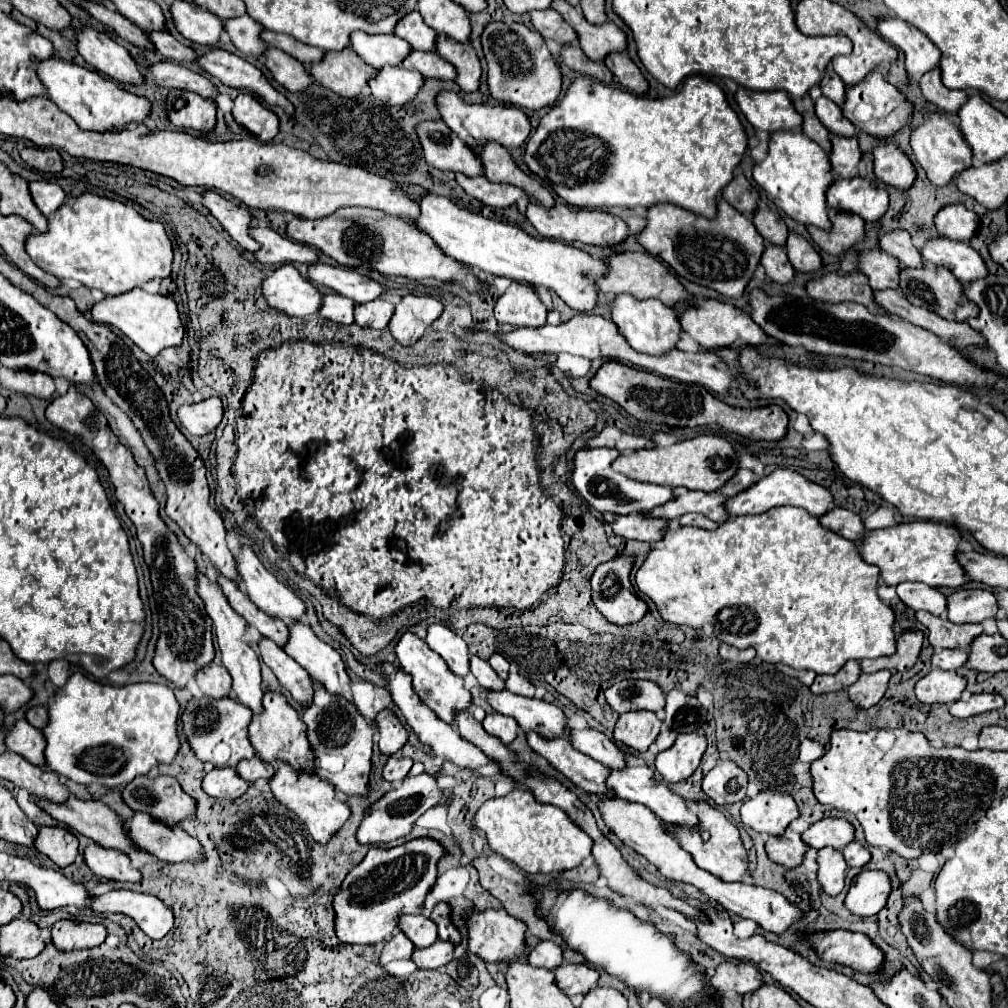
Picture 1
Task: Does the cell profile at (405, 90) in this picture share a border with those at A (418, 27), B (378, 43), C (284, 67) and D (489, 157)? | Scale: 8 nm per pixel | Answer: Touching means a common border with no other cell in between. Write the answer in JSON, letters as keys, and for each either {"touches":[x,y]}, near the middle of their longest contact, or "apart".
{"A":"apart","B":{"touches":[390,65]},"C":"apart","D":"apart"}

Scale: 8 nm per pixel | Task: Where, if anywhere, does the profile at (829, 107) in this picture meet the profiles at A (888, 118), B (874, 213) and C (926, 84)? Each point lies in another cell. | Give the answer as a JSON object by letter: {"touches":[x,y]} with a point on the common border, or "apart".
{"A":{"touches":[848,119]},"B":"apart","C":"apart"}

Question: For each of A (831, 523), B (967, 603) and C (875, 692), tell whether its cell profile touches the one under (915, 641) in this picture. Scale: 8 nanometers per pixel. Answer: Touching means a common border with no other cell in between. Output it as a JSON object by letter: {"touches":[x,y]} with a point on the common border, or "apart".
{"A":"apart","B":"apart","C":{"touches":[876,671]}}

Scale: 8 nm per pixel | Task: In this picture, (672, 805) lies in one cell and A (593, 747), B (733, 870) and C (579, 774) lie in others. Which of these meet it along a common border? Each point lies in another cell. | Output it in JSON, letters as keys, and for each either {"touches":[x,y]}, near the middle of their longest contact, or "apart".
{"A":{"touches":[617,767]},"B":{"touches":[686,824]},"C":{"touches":[605,781]}}

